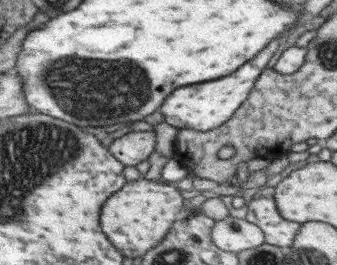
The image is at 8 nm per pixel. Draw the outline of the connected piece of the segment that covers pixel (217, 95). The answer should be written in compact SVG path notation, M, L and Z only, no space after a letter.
M273 39L259 55L251 59L251 63L243 63L239 71L229 75L227 79L215 79L211 83L197 83L191 87L183 87L167 97L167 103L163 103L160 112L165 117L166 123L178 130L189 128L197 131L209 131L223 126L236 114L236 110L242 105L243 100L249 95L257 75L263 71L265 63L271 59L271 53L277 49L278 39Z

